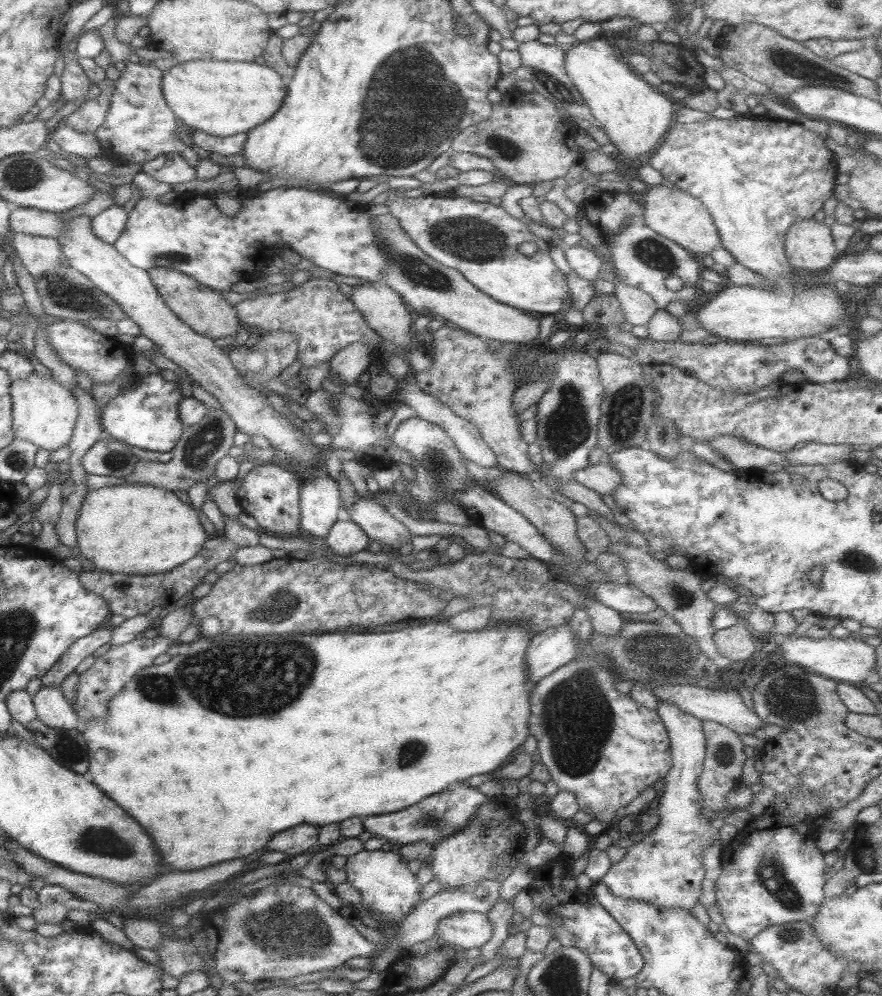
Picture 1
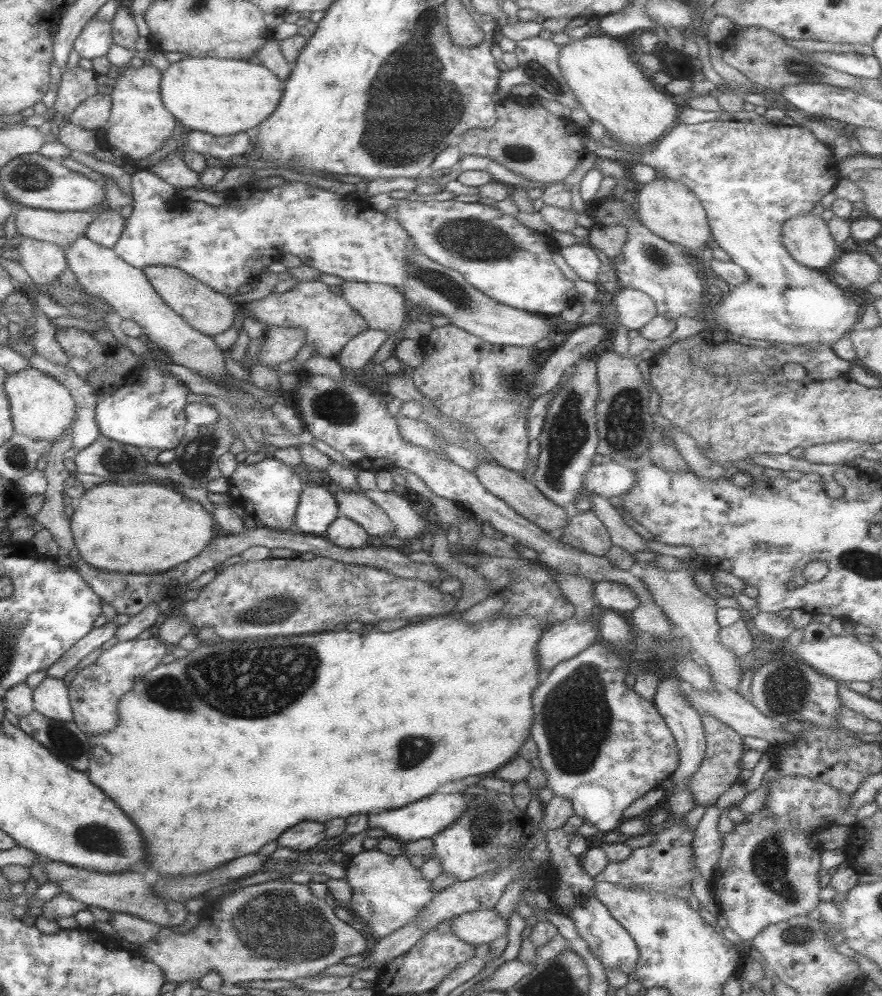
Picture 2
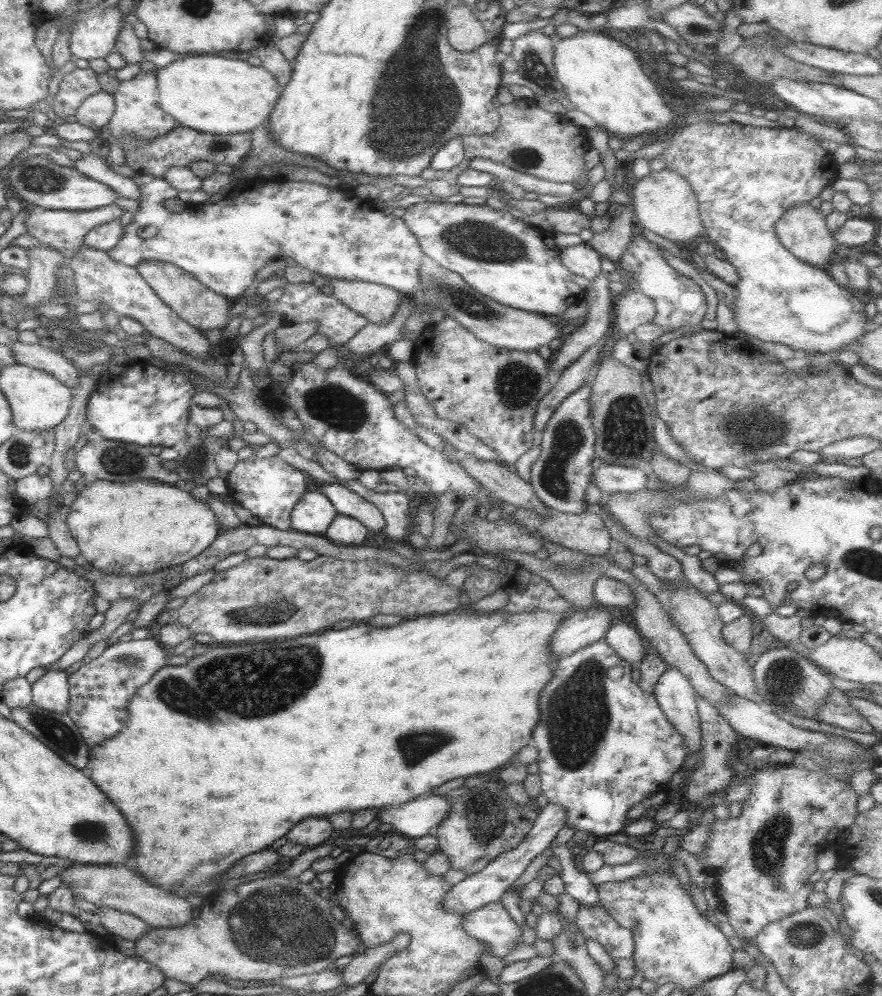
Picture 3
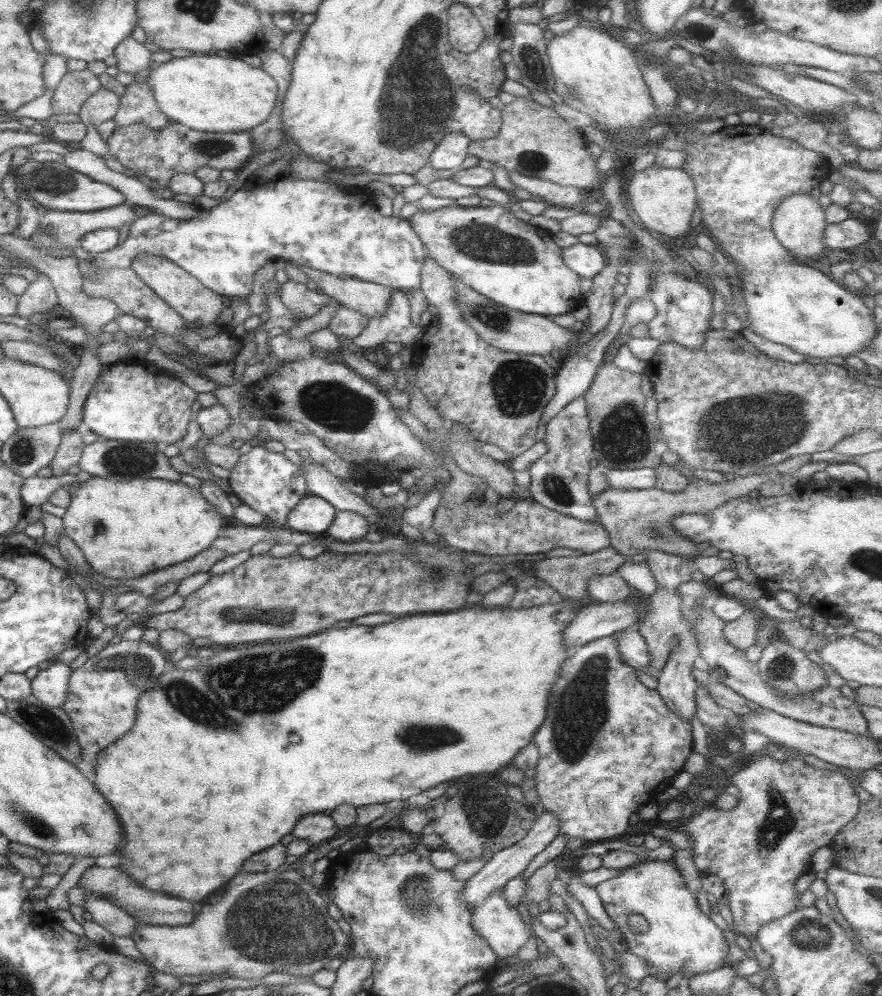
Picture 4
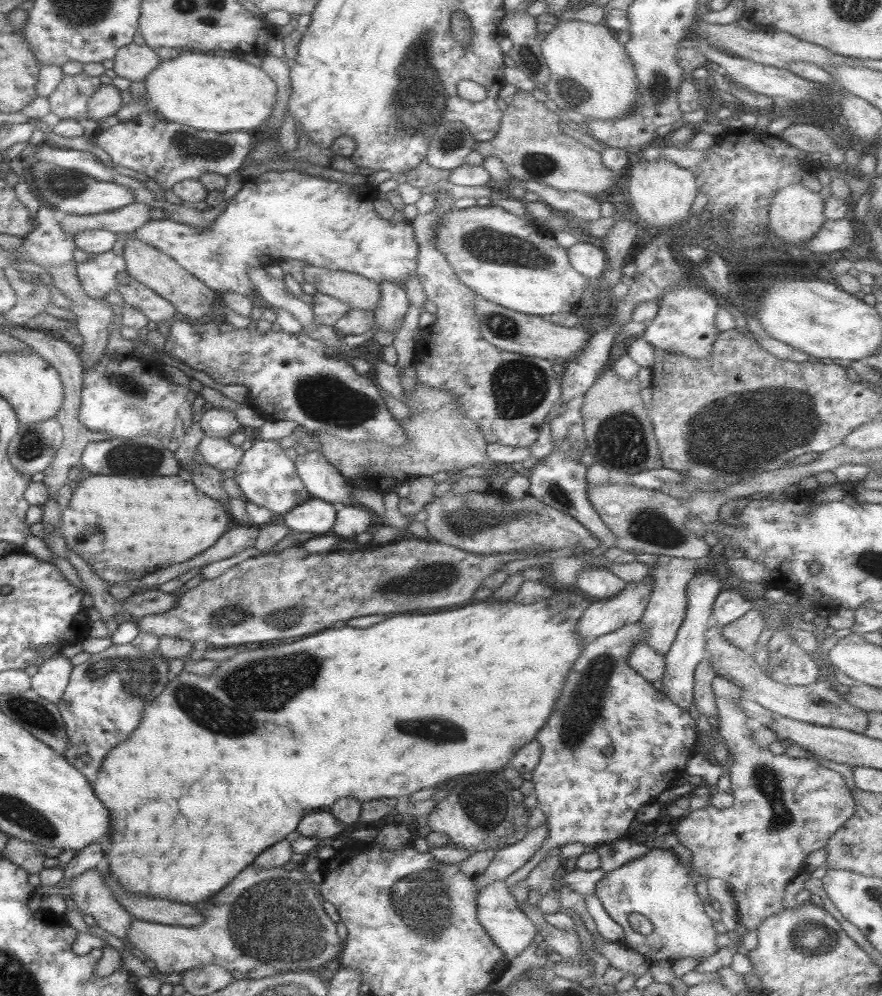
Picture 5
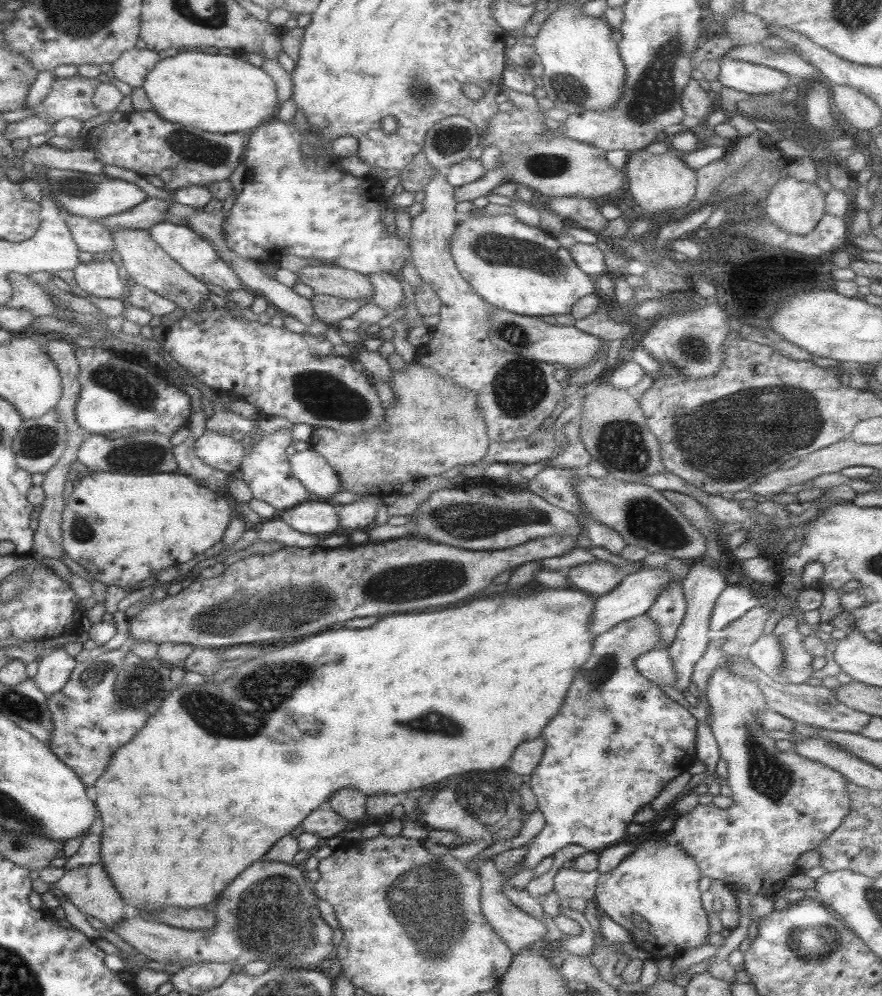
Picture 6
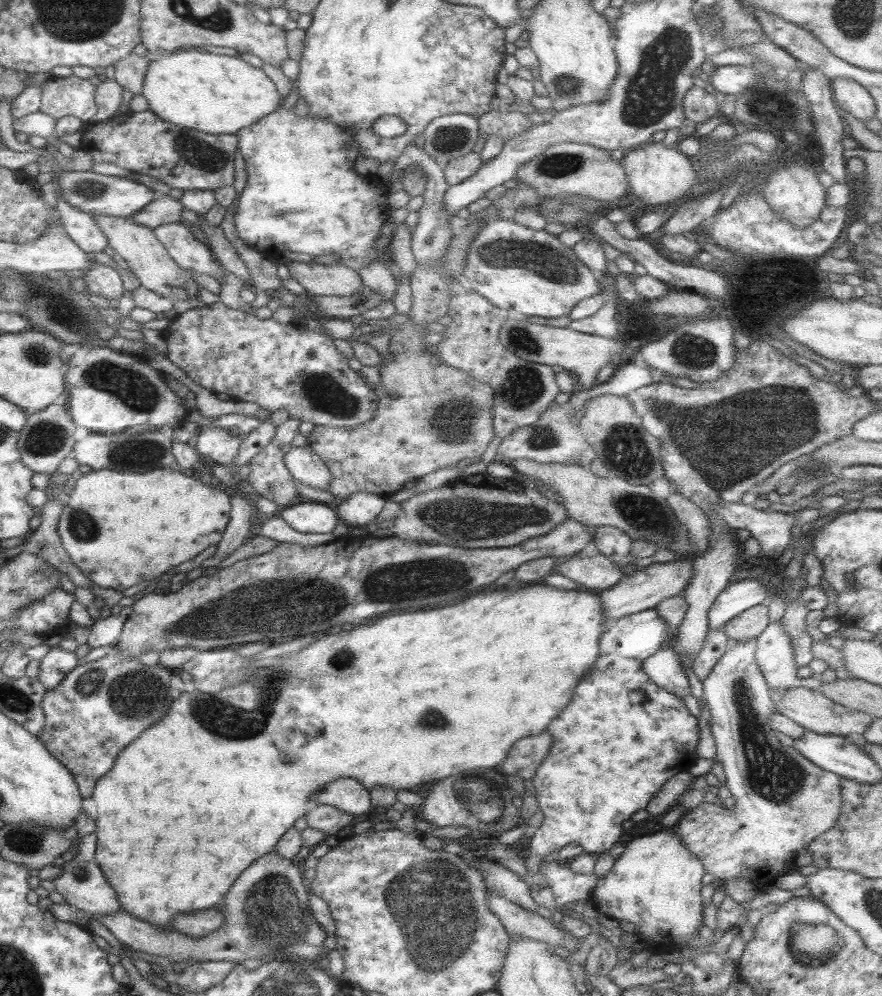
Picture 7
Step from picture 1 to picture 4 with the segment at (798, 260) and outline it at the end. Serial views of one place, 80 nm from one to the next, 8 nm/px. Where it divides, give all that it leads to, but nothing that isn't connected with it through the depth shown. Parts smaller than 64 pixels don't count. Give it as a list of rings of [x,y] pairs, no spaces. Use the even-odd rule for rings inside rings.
[[[790,194],[775,208],[771,219],[771,232],[773,237],[783,246],[791,256],[803,258],[819,258],[826,248],[823,248],[823,231],[826,222],[824,209],[809,194]]]

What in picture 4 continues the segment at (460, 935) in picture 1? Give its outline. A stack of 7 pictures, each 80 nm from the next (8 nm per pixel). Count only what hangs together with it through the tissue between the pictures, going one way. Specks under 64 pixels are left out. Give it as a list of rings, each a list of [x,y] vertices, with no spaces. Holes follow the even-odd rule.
[[[502,890],[492,892],[485,900],[470,910],[470,925],[472,929],[489,945],[496,958],[506,958],[516,954],[525,944],[531,933],[521,920],[515,908],[509,906],[503,898]]]

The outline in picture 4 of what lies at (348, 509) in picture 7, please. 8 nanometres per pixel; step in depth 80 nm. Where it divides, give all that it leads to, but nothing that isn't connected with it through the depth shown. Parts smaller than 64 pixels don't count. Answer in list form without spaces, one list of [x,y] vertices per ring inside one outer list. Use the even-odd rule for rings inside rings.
[[[336,511],[324,536],[333,541],[353,542],[362,539],[365,533],[370,530],[372,530],[372,527],[358,514]]]

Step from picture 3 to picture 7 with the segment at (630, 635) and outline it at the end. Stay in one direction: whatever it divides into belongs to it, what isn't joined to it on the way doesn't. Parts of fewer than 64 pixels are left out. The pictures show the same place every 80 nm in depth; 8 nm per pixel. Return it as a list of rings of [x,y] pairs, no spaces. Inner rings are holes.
[[[670,645],[665,646],[663,649],[657,649],[654,653],[651,653],[645,658],[645,660],[642,660],[641,670],[651,682],[655,683],[655,686],[659,686],[659,688],[674,694],[677,698],[681,698],[681,700],[683,700],[683,696],[690,694],[686,672]]]

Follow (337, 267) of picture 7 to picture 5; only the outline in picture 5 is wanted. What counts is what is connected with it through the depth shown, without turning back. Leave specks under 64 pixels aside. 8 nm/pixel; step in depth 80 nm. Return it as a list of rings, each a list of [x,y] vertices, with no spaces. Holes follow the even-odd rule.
[[[311,266],[301,268],[302,278],[307,284],[315,288],[316,293],[325,294],[331,298],[339,299],[343,305],[347,305],[350,310],[375,311],[377,300],[379,300],[379,285],[355,274],[343,271],[329,271]]]

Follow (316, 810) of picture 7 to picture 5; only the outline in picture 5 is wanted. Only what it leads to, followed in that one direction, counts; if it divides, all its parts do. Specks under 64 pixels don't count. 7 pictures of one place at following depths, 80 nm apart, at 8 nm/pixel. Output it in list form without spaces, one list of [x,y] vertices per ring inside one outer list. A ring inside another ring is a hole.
[[[328,810],[319,811],[301,817],[296,824],[296,830],[305,838],[313,840],[325,840],[325,838],[335,837],[335,834],[341,832],[341,824]]]

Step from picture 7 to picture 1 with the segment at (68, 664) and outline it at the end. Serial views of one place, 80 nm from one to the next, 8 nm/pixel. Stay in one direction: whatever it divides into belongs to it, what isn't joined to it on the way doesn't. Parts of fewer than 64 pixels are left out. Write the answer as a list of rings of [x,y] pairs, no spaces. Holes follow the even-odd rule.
[[[42,686],[33,696],[32,705],[37,721],[57,731],[78,728],[75,711],[61,695],[58,686]]]

